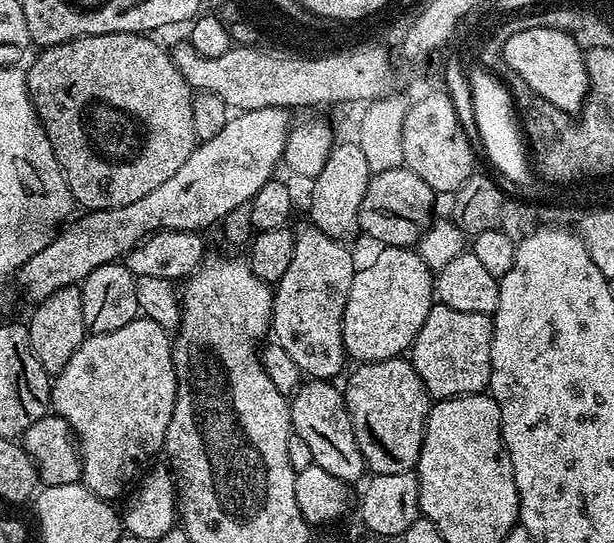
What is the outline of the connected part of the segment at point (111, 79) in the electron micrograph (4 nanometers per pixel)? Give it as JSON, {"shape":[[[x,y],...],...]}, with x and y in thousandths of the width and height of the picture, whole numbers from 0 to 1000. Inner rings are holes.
{"shape":[[[189,59],[187,63],[161,63],[160,66],[130,66],[121,74],[111,74],[101,81],[91,81],[81,88],[65,90],[59,98],[54,120],[41,133],[41,149],[54,199],[60,204],[60,215],[67,219],[70,239],[83,262],[83,276],[90,276],[90,291],[99,308],[99,319],[106,324],[109,343],[116,350],[121,370],[134,376],[138,387],[163,387],[166,383],[192,383],[194,379],[213,379],[213,372],[226,372],[226,365],[239,365],[252,343],[265,343],[298,298],[311,285],[324,260],[318,247],[318,225],[311,225],[311,195],[318,175],[316,164],[292,136],[280,101],[269,96],[241,64],[226,59]]]}

